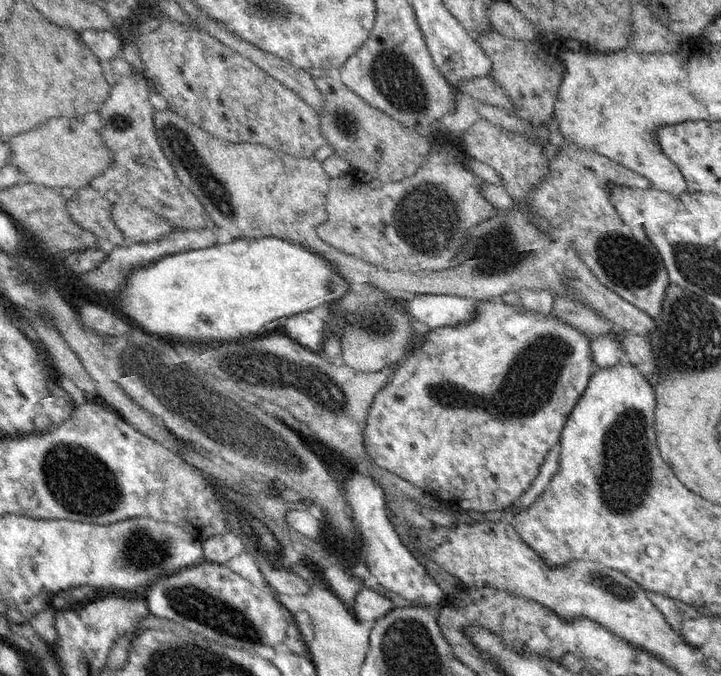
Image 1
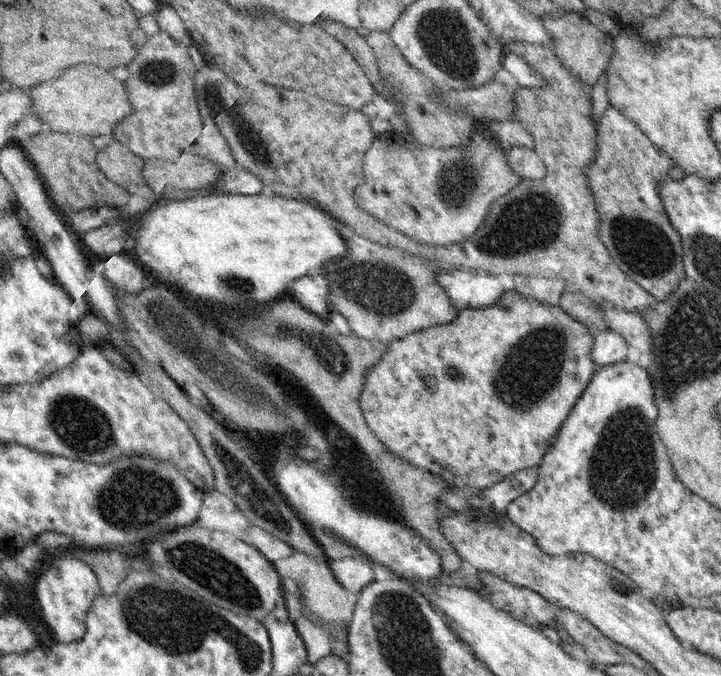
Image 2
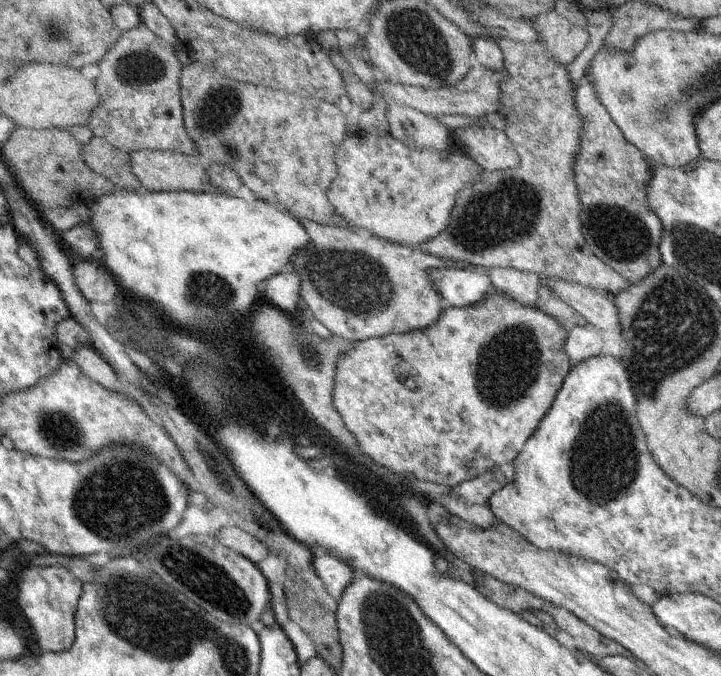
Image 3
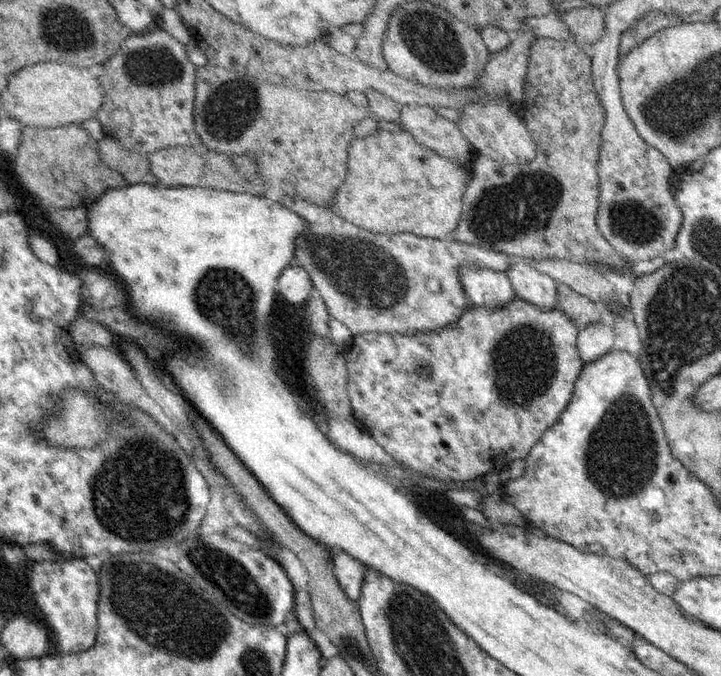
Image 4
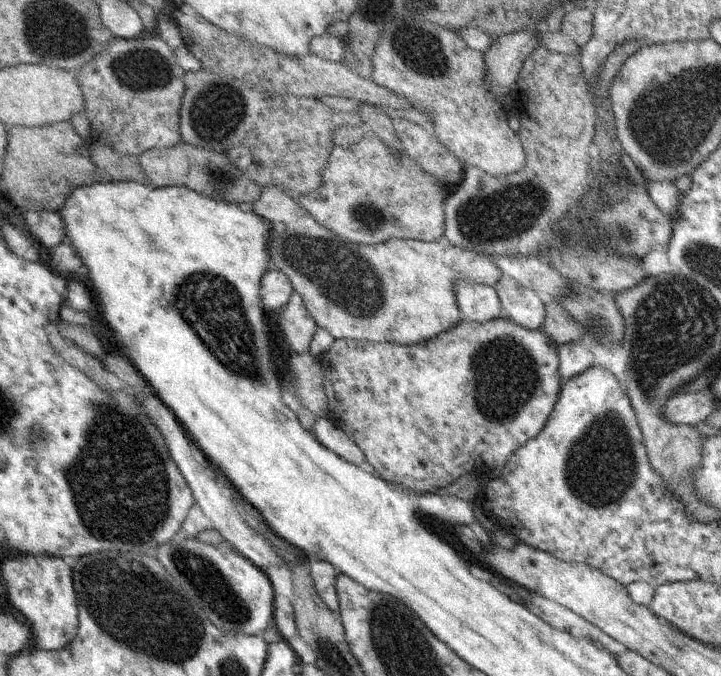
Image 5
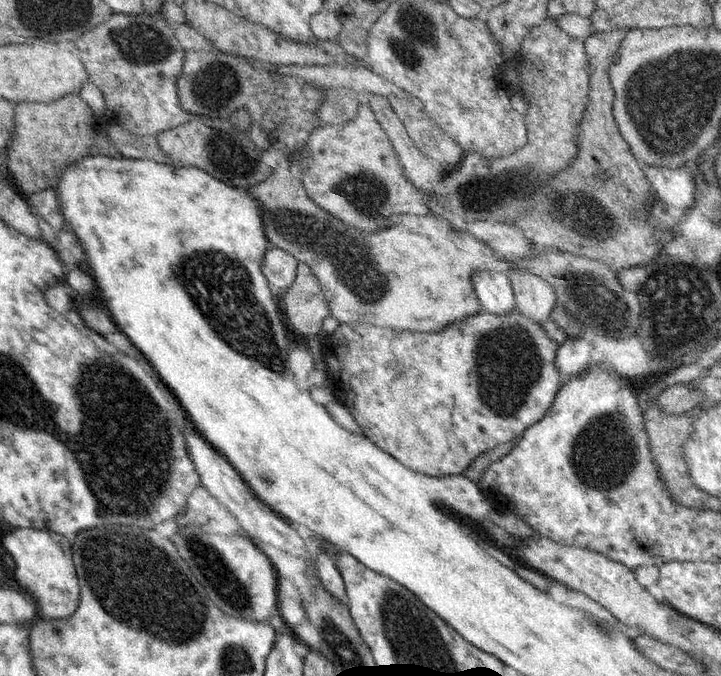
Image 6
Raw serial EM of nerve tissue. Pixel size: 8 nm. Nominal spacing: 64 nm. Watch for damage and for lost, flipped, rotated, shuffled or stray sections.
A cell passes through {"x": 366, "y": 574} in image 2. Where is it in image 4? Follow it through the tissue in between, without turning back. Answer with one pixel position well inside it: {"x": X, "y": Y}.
{"x": 351, "y": 574}

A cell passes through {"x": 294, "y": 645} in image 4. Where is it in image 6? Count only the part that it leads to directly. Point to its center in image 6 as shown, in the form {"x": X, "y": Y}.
{"x": 284, "y": 672}

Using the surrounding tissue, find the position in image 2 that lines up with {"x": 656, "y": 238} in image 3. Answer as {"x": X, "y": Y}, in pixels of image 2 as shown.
{"x": 681, "y": 248}

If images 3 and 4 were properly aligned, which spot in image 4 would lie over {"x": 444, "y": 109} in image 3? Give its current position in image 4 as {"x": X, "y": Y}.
{"x": 457, "y": 103}

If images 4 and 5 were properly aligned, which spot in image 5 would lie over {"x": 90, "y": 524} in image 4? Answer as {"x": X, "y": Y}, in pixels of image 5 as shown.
{"x": 70, "y": 524}

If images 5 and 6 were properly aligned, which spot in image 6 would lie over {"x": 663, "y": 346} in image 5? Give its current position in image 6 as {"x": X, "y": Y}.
{"x": 671, "y": 329}

